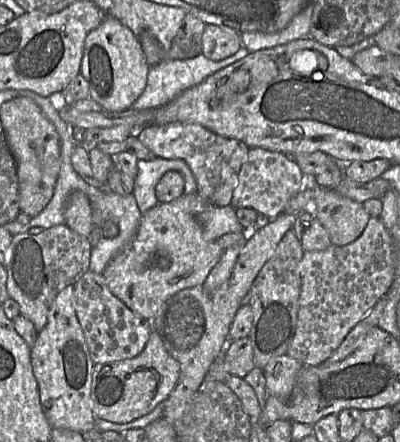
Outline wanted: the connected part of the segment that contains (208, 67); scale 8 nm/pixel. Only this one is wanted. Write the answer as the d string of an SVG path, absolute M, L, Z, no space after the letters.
M240 47L235 54L220 61L210 60L203 53L190 59L165 60L149 69L146 87L131 108L136 110L156 109L173 100L184 90L200 84L221 68L244 58L248 54L249 50L246 47Z

